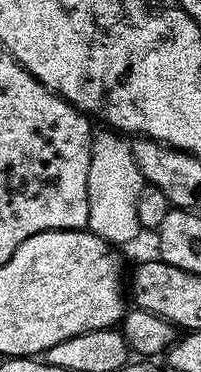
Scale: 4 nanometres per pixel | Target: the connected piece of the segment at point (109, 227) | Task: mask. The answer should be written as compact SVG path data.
M100 130L92 137L90 154L90 174L88 175L88 215L87 231L93 232L108 244L121 246L128 244L142 232L138 222L137 199L146 181L138 170L137 156L132 153L132 144L115 130Z

